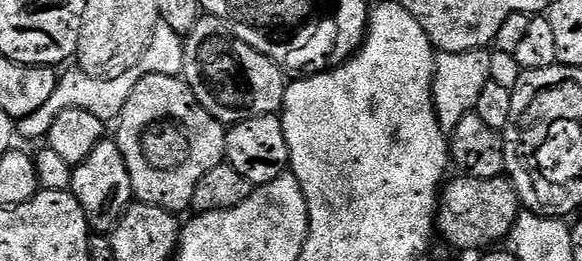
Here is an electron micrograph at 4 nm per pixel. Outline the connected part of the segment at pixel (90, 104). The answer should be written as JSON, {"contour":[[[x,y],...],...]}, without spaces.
{"contour":[[[159,20],[154,27],[154,35],[150,39],[150,43],[146,47],[137,68],[122,71],[122,75],[118,75],[114,79],[91,77],[78,67],[65,68],[63,70],[65,73],[61,72],[59,74],[56,86],[48,102],[39,111],[34,111],[31,115],[19,118],[19,136],[21,133],[28,141],[36,141],[39,137],[40,140],[47,138],[56,116],[67,109],[90,111],[90,115],[98,115],[98,119],[102,119],[106,123],[115,122],[119,118],[122,107],[126,107],[126,99],[130,99],[130,91],[134,91],[134,87],[138,87],[138,83],[144,78],[144,75],[180,77],[183,74],[184,42],[185,38],[176,33],[174,27],[169,27],[165,21]]]}

